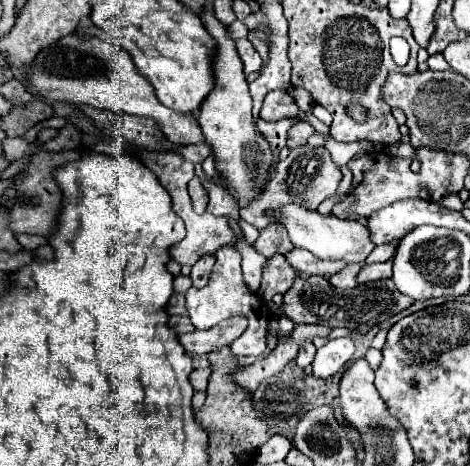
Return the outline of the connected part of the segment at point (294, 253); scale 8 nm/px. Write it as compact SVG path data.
M292 249L286 253L288 263L292 265L292 269L304 277L310 275L334 275L338 271L342 271L346 267L344 261L322 261L318 257L314 257L310 251L306 249Z

